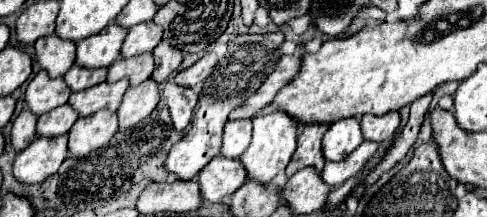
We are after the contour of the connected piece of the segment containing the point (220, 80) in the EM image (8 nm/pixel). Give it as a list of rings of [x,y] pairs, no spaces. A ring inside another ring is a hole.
[[[270,32],[270,34],[236,34],[232,42],[228,42],[228,52],[224,58],[220,58],[220,64],[212,70],[212,76],[204,80],[200,96],[198,96],[198,110],[194,114],[194,122],[190,124],[190,130],[184,134],[180,142],[176,142],[166,158],[166,170],[178,174],[182,180],[194,178],[214,156],[220,154],[220,136],[224,130],[224,124],[228,122],[228,116],[232,108],[238,108],[244,104],[256,88],[264,82],[264,76],[276,68],[280,60],[280,46],[284,42],[282,32]]]

